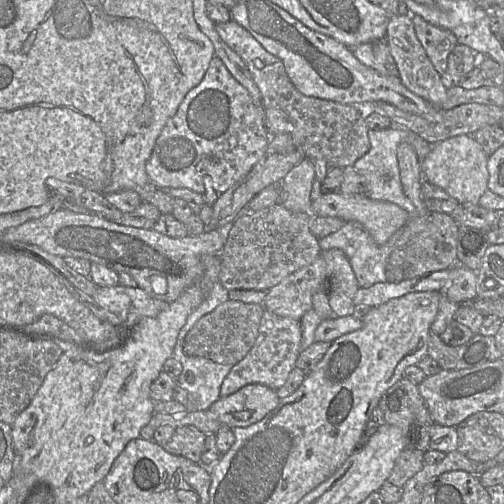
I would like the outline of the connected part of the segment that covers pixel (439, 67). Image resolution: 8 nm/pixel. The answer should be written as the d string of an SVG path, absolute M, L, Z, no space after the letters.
M421 16L413 17L417 38L437 72L443 75L447 70L448 57L458 44L456 36L449 30L434 26Z

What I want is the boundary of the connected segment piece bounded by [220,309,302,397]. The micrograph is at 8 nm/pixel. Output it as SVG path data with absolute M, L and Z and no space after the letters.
M264 309L259 334L247 355L233 365L220 387L220 397L226 397L248 384L262 384L273 390L282 387L301 352L301 323L287 317L279 317Z

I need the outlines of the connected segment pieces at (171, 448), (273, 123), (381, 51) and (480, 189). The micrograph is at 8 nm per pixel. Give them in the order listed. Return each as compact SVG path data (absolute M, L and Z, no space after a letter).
M181 426L174 430L171 439L162 444L163 449L173 455L183 456L195 463L201 463L206 434L195 426Z
M230 19L215 23L221 39L247 65L262 97L264 124L270 136L287 133L311 160L324 159L333 167L345 168L364 156L370 149L366 111L358 105L343 104L302 94L292 83L280 58L269 53L239 23Z
M387 38L349 47L354 56L364 65L377 72L393 77L399 77L399 71L391 55Z
M458 135L432 144L423 160L422 171L426 181L443 189L460 204L478 205L488 189L488 157L473 135Z

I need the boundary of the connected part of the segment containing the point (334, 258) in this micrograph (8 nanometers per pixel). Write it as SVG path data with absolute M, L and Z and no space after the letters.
M340 249L323 251L327 268L327 294L330 307L337 317L355 314L353 302L360 286L349 259Z

